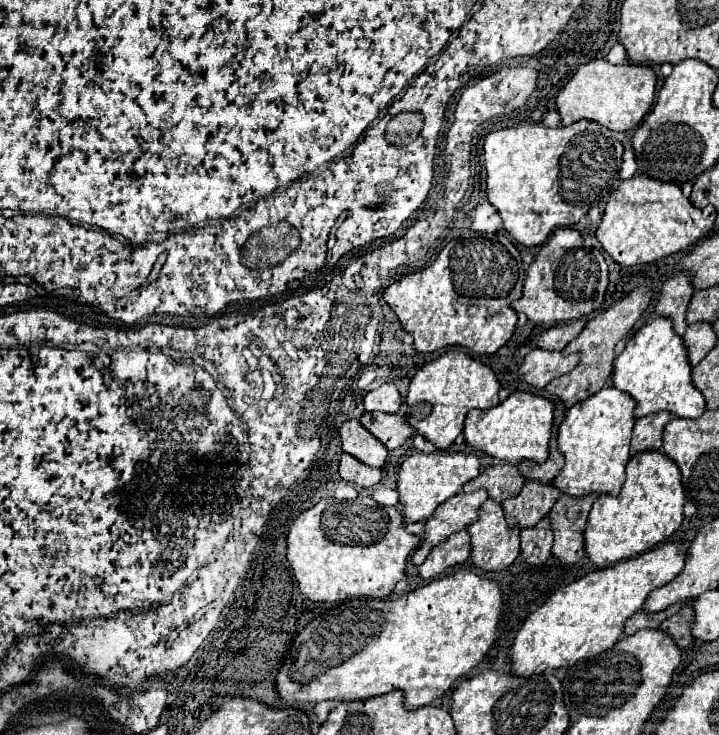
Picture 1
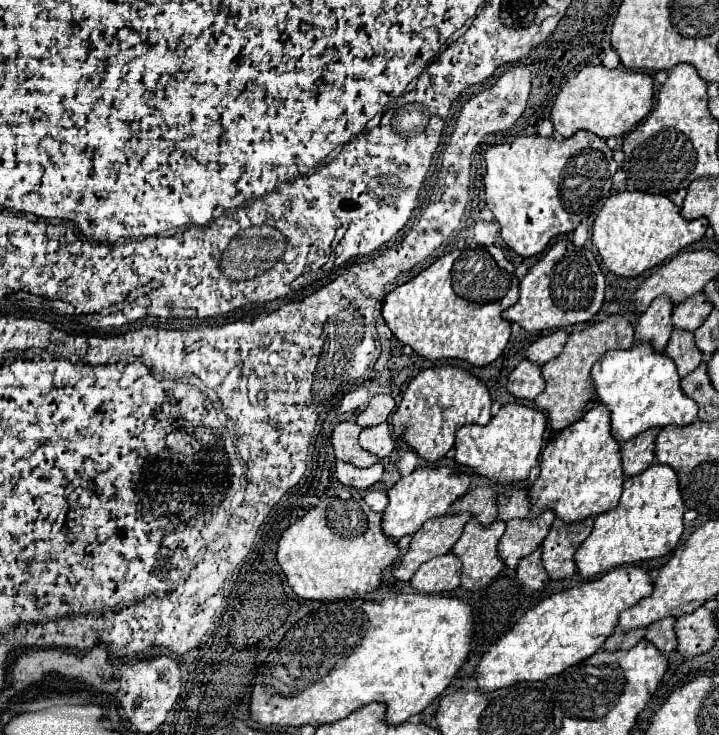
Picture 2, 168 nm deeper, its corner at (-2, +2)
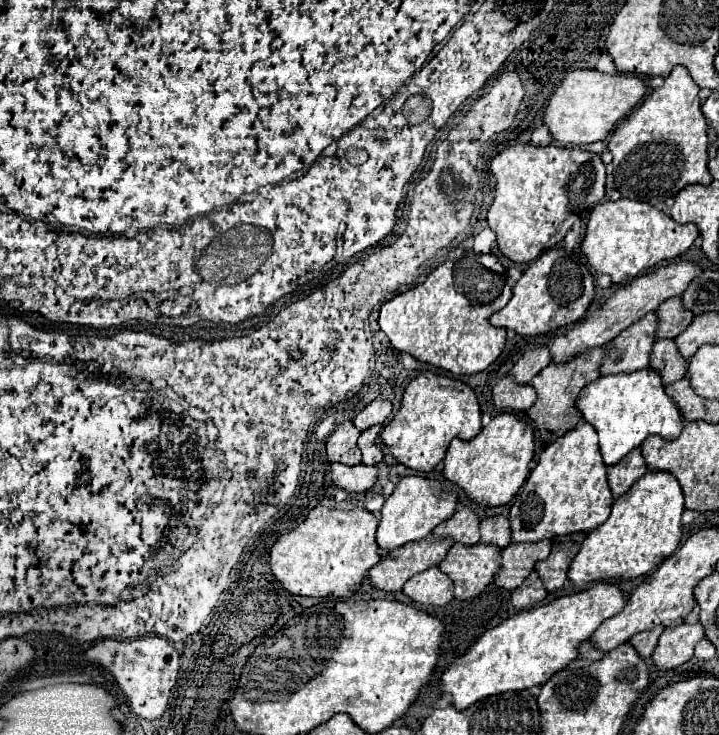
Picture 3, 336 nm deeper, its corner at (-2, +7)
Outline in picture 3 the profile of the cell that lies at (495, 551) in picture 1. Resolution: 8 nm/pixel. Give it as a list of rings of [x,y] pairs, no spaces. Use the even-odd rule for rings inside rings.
[[[453,544],[439,564],[439,570],[453,580],[455,598],[469,600],[481,596],[481,592],[493,582],[493,576],[501,568],[501,552],[495,546]]]

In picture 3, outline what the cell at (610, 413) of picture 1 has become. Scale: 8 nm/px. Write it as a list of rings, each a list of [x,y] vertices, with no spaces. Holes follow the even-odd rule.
[[[591,424],[577,426],[557,438],[545,450],[545,464],[529,474],[509,508],[511,542],[541,542],[545,538],[591,532],[611,514],[613,496],[607,484],[607,466],[597,448],[597,432]]]

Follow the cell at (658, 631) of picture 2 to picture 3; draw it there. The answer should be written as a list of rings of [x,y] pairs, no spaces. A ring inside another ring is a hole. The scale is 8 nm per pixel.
[[[655,626],[653,630],[647,630],[647,632],[641,632],[641,634],[635,634],[629,644],[633,644],[633,648],[637,648],[637,654],[643,656],[645,660],[651,658],[655,646],[657,646],[657,640],[663,632],[663,626]]]

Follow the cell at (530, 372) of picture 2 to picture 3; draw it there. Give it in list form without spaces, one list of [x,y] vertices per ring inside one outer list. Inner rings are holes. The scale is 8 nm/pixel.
[[[511,376],[501,378],[493,386],[493,406],[497,412],[505,412],[505,410],[527,412],[533,406],[535,398],[537,394],[529,384],[515,384]]]

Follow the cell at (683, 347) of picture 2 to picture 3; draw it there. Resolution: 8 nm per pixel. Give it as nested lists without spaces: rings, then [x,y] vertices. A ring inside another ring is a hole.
[[[657,340],[653,344],[653,350],[651,350],[651,362],[649,362],[649,368],[653,368],[663,384],[673,384],[677,380],[681,380],[687,372],[687,360],[681,358],[681,354],[677,352],[673,340]]]

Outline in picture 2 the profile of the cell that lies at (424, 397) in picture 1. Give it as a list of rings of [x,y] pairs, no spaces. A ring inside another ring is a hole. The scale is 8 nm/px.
[[[443,363],[421,371],[407,387],[399,409],[393,413],[393,433],[405,439],[423,459],[443,457],[455,443],[455,433],[465,423],[485,425],[491,419],[491,395],[487,385],[469,369]]]

